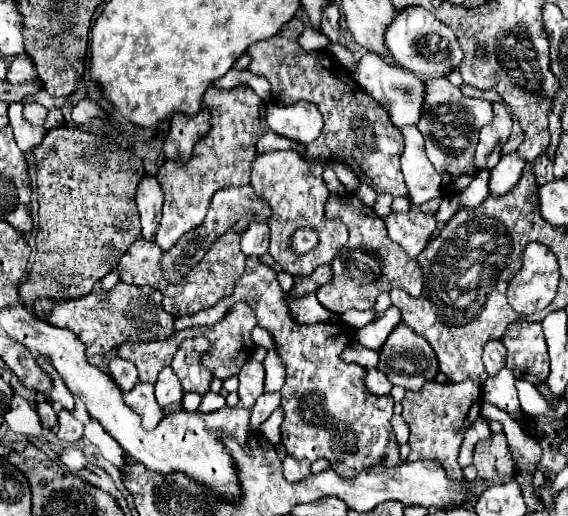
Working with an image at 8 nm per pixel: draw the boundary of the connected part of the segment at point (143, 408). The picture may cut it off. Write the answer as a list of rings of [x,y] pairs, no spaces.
[[[138,381],[132,391],[124,393],[124,403],[140,415],[142,427],[146,431],[154,429],[164,417],[164,409],[154,399],[154,385]]]

